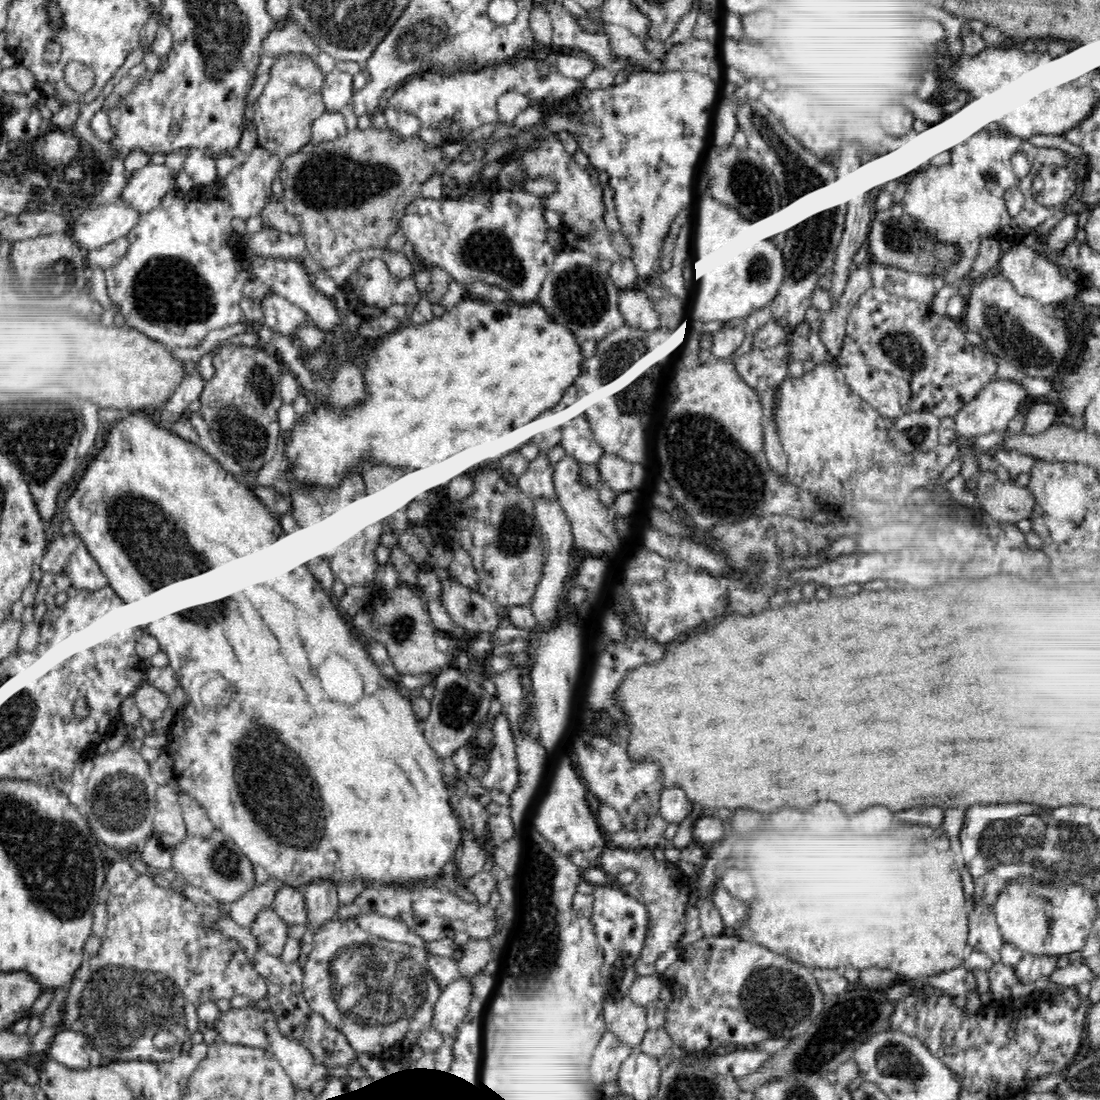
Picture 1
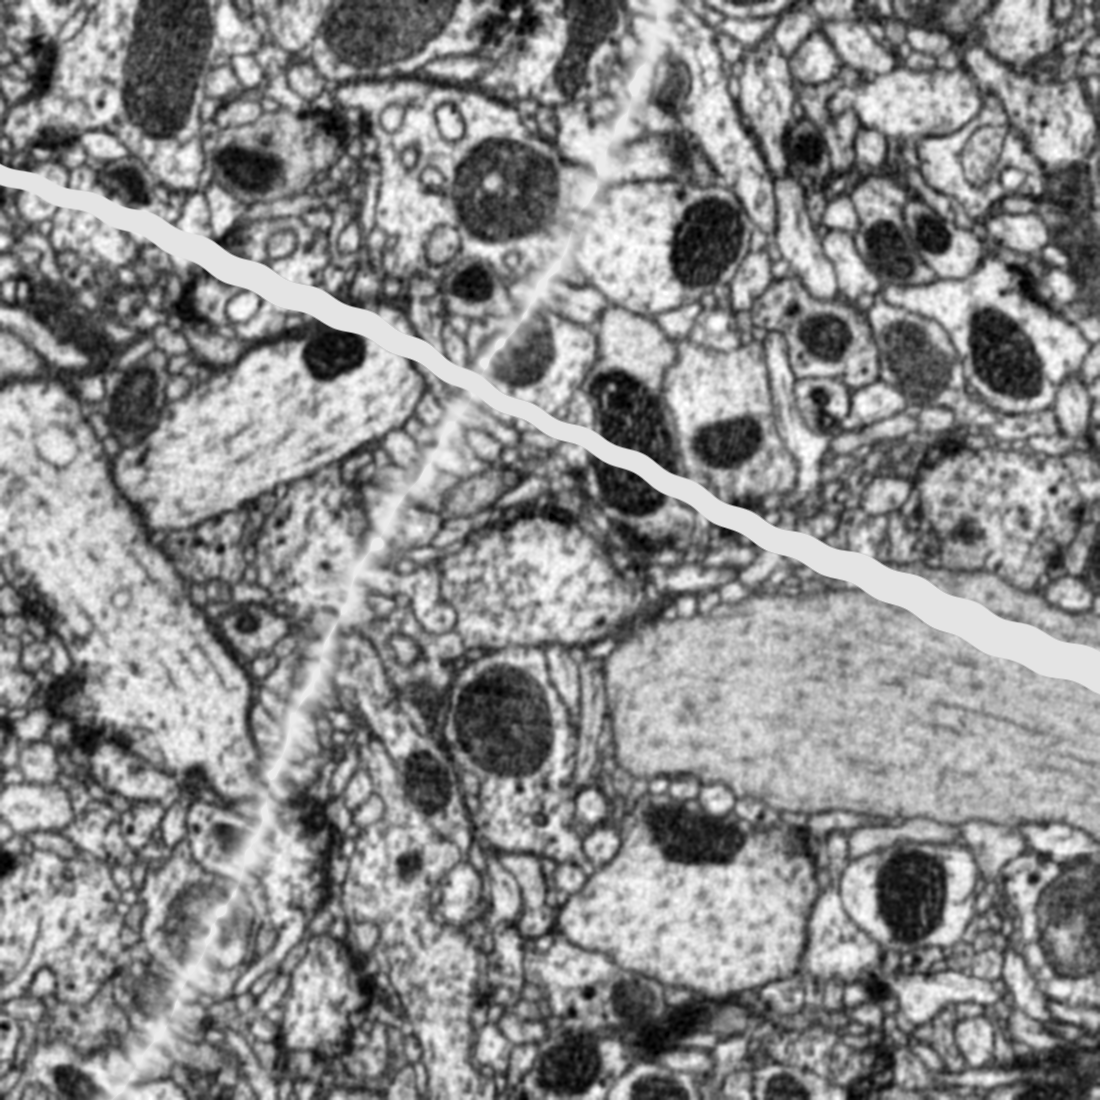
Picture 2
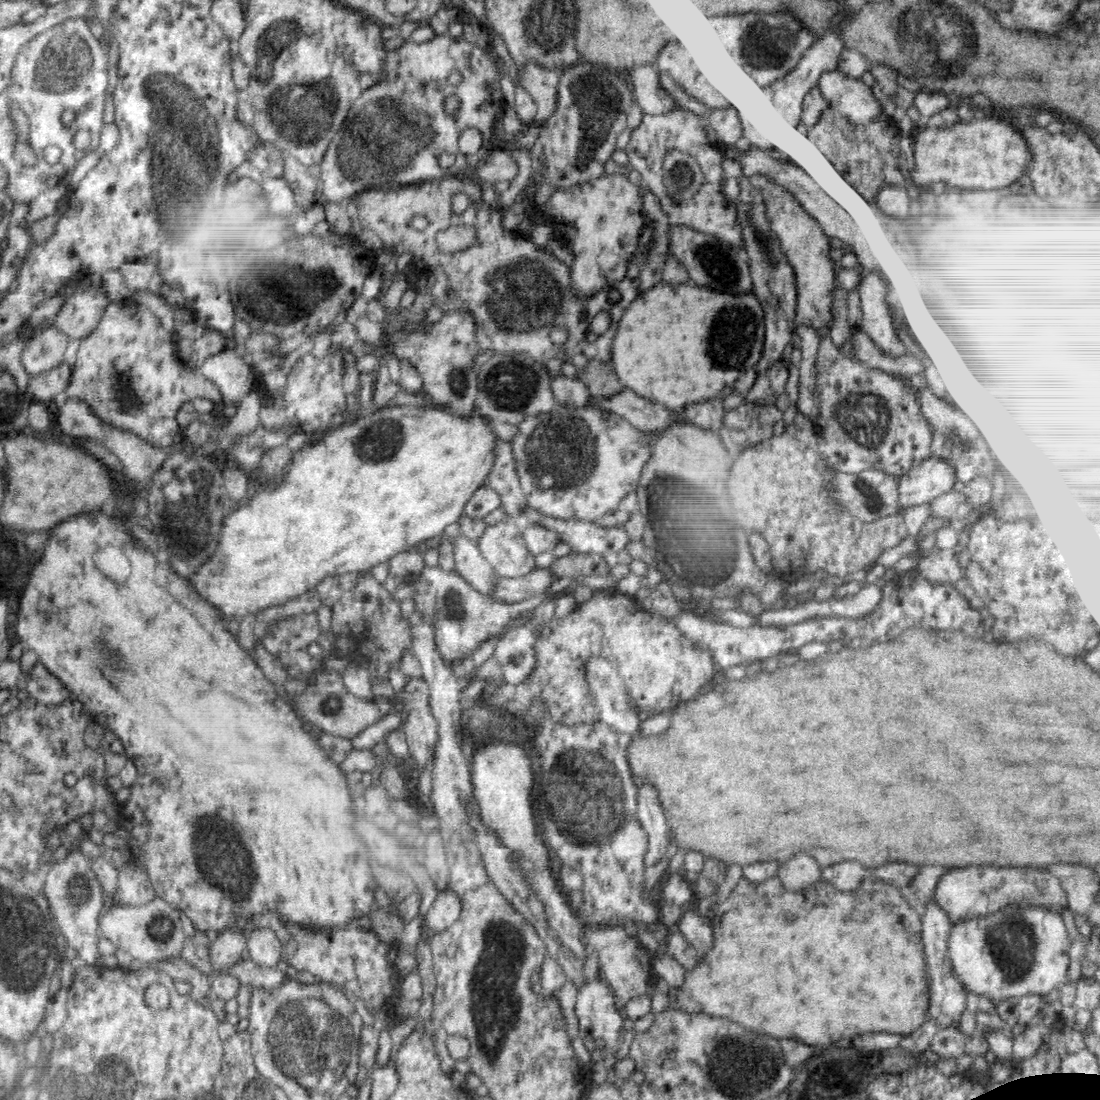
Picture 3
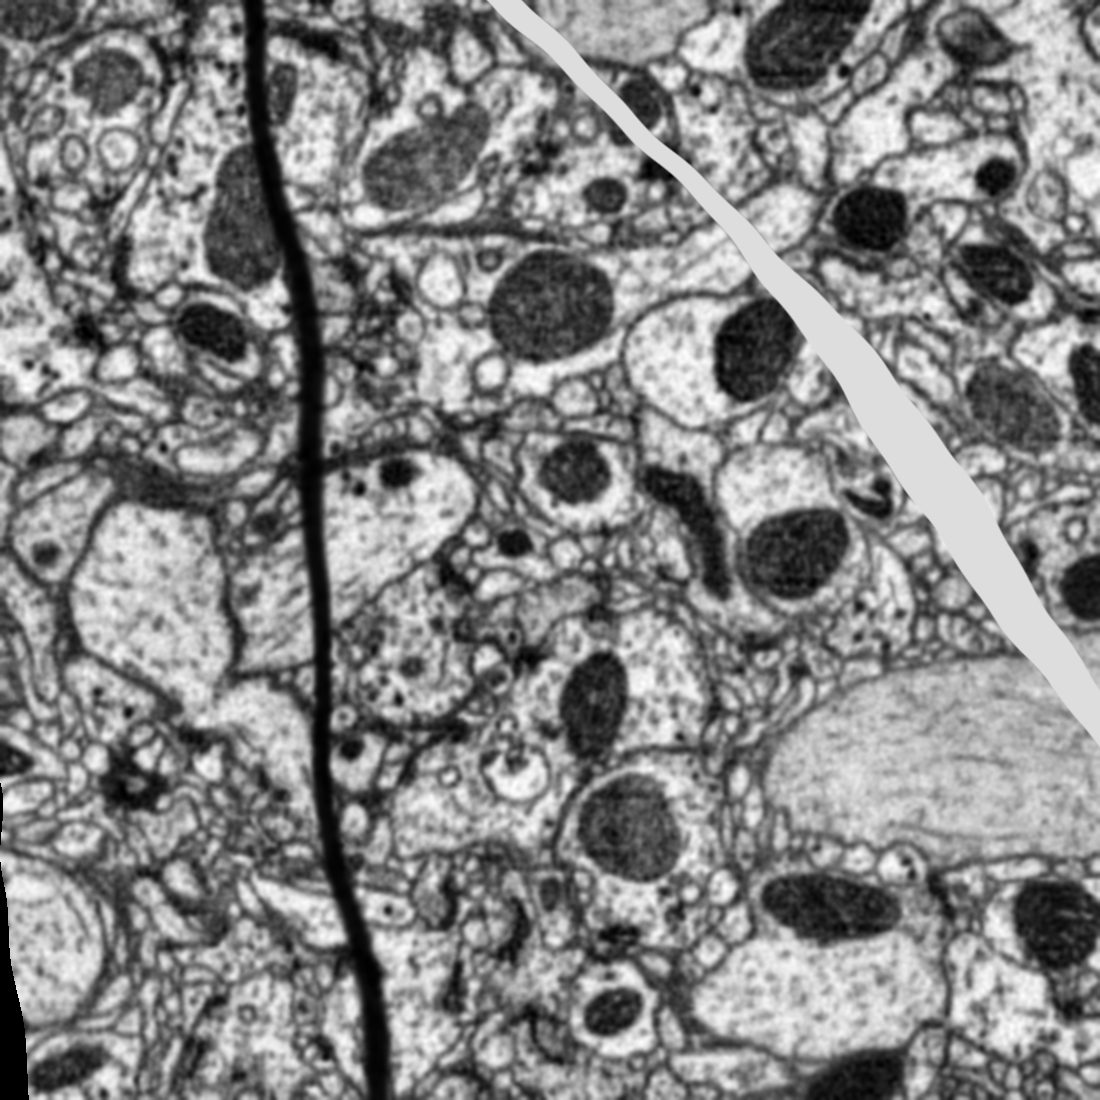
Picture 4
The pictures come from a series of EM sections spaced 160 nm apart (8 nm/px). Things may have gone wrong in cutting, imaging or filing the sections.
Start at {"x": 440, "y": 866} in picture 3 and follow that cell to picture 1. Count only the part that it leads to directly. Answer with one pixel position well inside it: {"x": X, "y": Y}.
{"x": 503, "y": 776}

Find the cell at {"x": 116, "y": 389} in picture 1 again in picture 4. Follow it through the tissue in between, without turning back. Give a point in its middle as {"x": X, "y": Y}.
{"x": 48, "y": 534}

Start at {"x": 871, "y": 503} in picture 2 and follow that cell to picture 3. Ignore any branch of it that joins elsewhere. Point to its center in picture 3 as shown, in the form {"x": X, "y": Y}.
{"x": 941, "y": 566}

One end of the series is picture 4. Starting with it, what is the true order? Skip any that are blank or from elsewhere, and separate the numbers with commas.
4, 2, 3, 1

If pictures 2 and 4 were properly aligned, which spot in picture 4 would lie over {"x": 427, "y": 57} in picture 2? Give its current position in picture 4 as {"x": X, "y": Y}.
{"x": 453, "y": 196}

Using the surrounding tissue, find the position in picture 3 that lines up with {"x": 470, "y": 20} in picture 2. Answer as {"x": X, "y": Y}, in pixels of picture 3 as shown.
{"x": 477, "y": 128}

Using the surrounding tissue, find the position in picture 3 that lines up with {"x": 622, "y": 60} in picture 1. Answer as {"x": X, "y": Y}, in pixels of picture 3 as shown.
{"x": 566, "y": 152}

